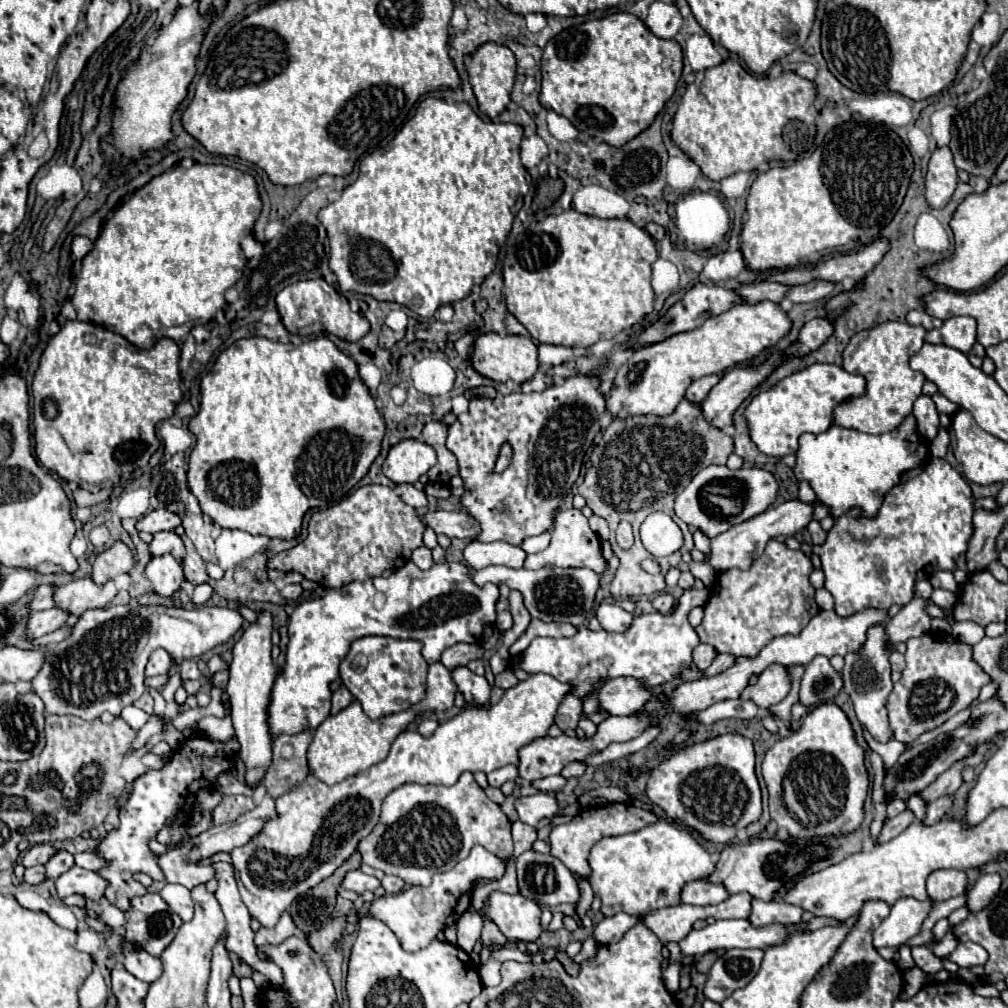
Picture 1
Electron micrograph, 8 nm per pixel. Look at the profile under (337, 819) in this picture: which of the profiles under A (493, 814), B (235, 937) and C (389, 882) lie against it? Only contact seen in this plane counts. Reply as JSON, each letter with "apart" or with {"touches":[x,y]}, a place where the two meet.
{"A":{"touches":[399,787]},"B":{"touches":[240,893]},"C":"apart"}

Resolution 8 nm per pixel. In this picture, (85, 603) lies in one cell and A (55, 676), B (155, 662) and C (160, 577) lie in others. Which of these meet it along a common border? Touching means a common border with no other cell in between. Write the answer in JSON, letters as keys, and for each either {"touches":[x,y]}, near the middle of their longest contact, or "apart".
{"A":{"touches":[93,608]},"B":"apart","C":"apart"}

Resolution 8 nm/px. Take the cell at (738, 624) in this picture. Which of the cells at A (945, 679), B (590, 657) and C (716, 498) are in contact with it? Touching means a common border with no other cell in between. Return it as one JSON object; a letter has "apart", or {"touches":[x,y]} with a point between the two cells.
{"A":"apart","B":{"touches":[696,634]},"C":"apart"}

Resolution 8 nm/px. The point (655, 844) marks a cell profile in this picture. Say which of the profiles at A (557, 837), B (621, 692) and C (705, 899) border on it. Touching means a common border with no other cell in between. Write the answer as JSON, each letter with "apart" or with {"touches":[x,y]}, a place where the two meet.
{"A":{"touches":[613,835]},"B":"apart","C":{"touches":[690,881]}}

